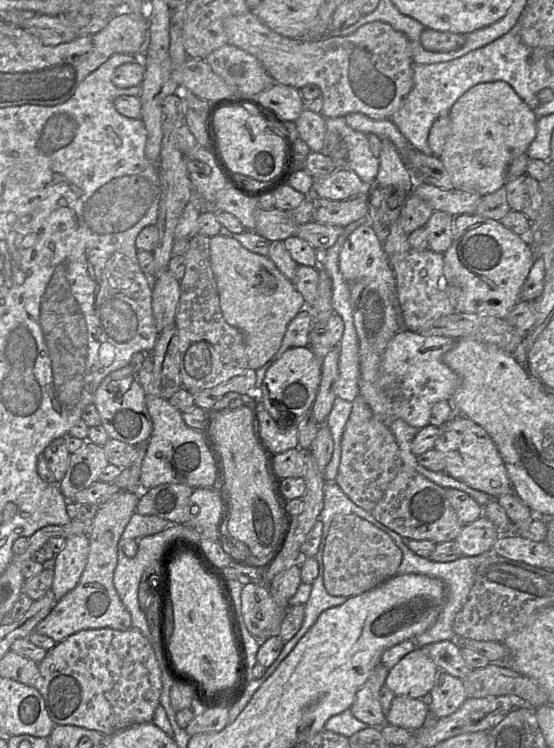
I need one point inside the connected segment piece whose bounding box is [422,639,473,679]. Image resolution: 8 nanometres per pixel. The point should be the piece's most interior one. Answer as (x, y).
(446, 654)

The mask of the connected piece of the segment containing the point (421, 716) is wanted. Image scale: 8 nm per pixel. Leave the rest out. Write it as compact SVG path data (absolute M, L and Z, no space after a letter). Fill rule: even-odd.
M396 696L386 713L386 722L416 732L421 729L428 711L428 697Z

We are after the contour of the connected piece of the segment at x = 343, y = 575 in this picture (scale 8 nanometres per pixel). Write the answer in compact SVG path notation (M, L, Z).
M339 513L330 523L324 544L324 586L333 596L362 594L397 575L402 557L387 533L355 514Z

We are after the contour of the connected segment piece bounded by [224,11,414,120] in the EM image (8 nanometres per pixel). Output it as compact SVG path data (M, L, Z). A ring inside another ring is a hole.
M252 11L234 15L224 21L228 44L255 56L275 83L302 89L308 84L317 85L322 92L325 118L345 117L358 112L372 119L384 120L399 110L413 87L413 59L408 38L390 24L374 21L361 26L348 36L325 37L324 39L297 39L282 36L271 30Z

